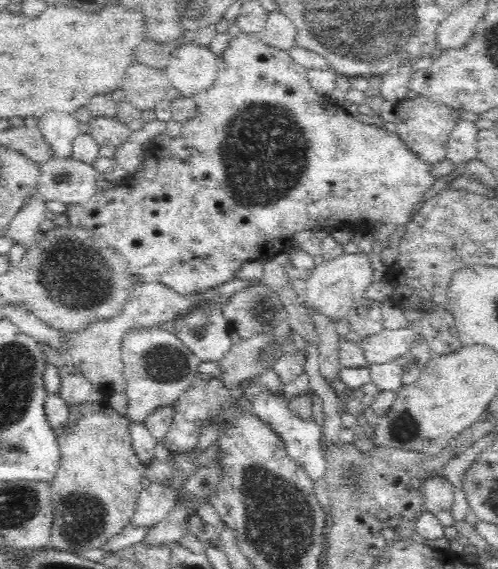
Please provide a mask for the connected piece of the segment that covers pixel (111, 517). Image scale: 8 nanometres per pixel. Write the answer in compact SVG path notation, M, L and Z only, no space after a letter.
M105 400L79 403L72 407L72 414L56 432L62 455L59 470L49 482L55 518L49 544L57 550L77 552L99 548L103 541L121 532L131 522L132 512L142 491L141 479L145 466L140 463L133 446L130 419L116 412Z

